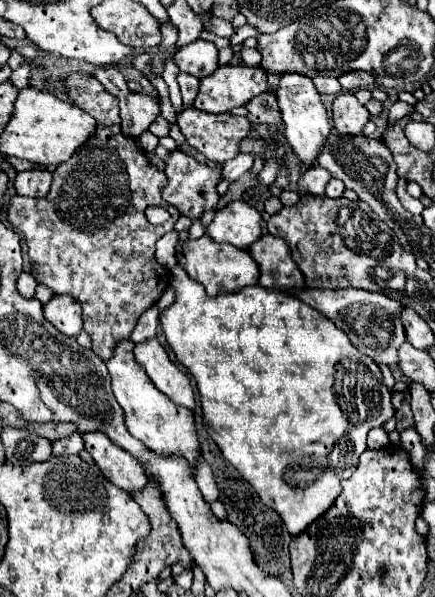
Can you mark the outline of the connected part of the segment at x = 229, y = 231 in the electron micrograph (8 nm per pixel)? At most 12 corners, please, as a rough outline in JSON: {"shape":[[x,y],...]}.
{"shape":[[246,202],[218,210],[206,234],[244,250],[262,236],[262,216]]}

